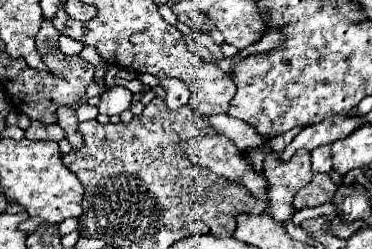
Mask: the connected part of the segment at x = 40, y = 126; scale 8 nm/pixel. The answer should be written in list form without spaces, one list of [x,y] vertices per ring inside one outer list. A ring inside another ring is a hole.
[[[31,122],[31,126],[25,130],[25,138],[31,140],[55,140],[61,142],[65,138],[63,128],[59,124],[43,124],[43,122]]]

